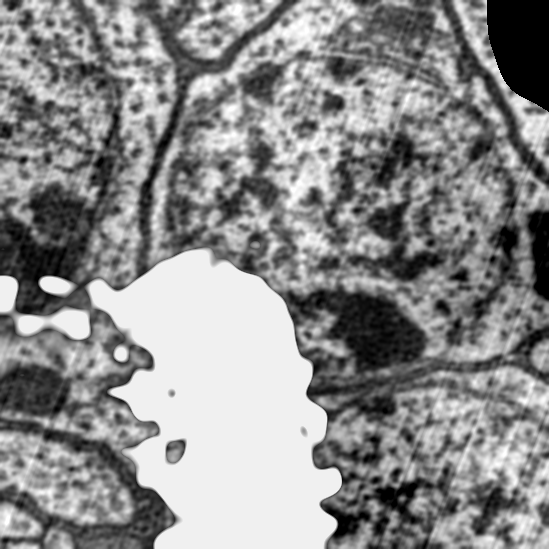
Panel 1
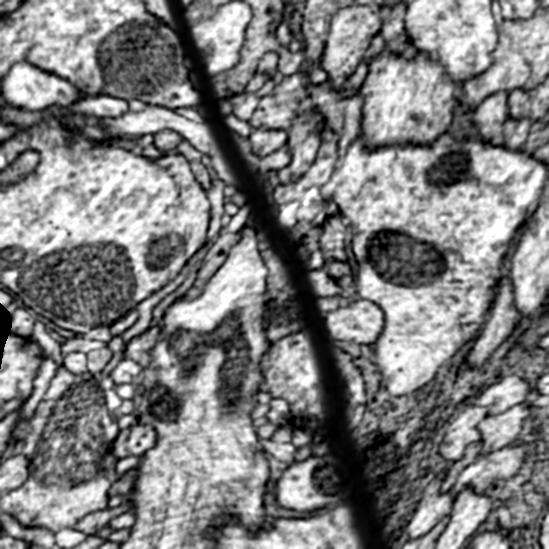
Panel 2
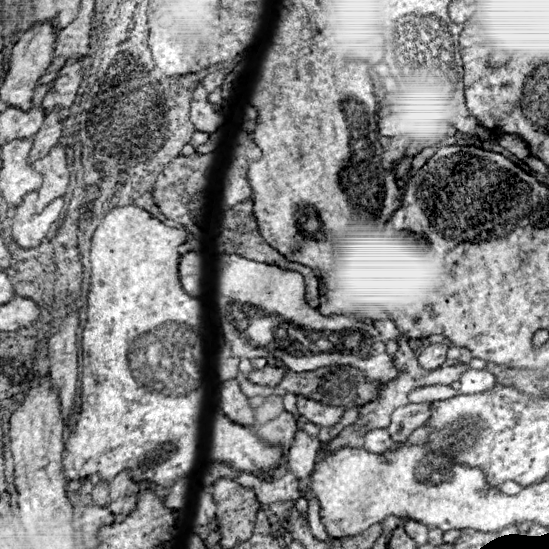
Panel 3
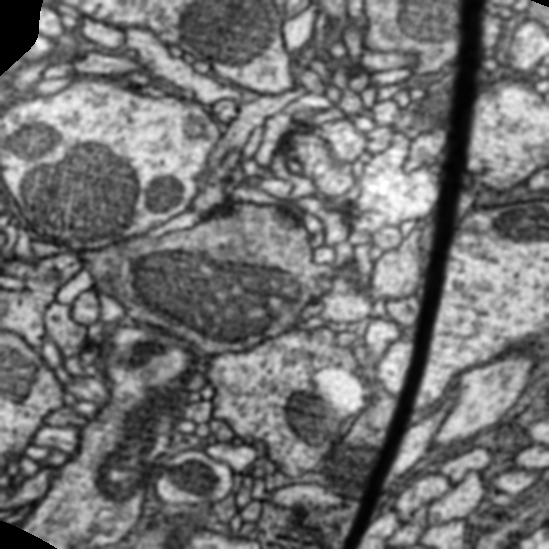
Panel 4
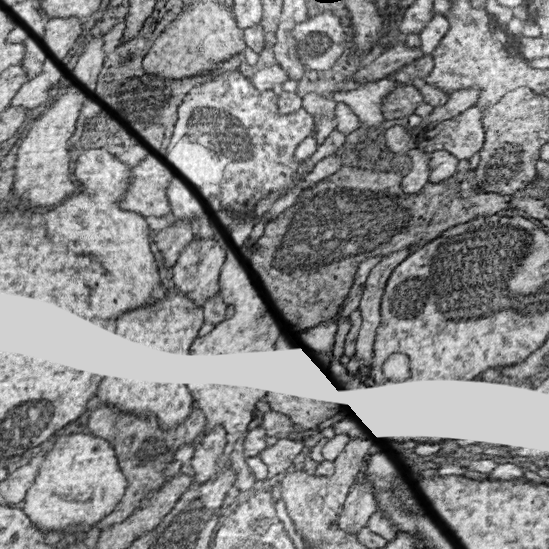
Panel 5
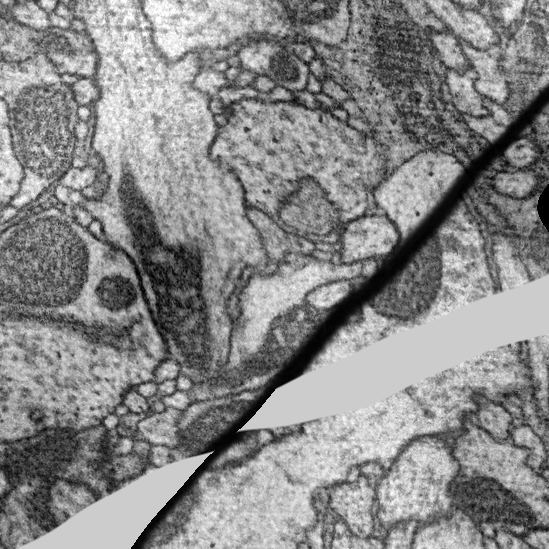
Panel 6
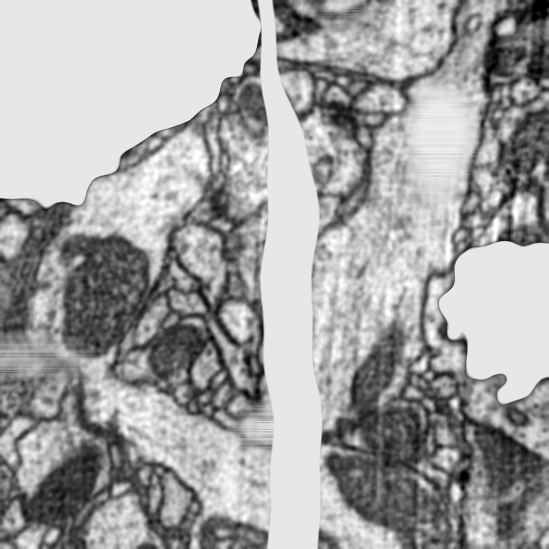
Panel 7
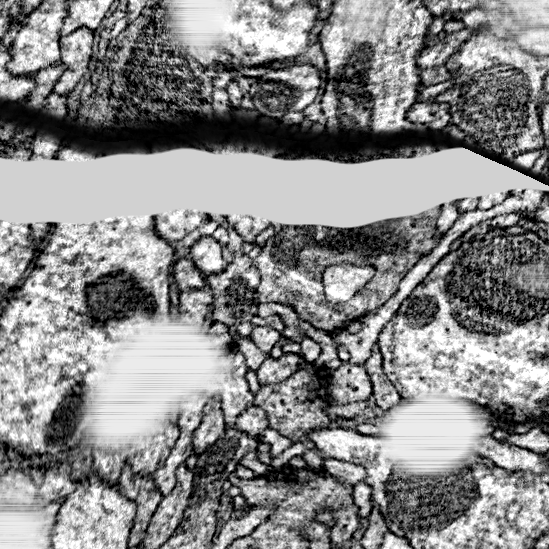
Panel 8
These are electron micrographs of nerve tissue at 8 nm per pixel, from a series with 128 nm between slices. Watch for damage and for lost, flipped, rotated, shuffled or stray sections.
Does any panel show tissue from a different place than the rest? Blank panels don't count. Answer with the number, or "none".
1

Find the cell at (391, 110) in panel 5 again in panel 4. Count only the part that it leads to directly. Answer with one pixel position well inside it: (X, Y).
(91, 388)

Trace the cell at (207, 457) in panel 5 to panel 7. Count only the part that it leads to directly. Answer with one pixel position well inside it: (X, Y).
(209, 362)

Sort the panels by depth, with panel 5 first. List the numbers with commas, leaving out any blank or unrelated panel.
5, 4, 8, 2, 3, 6, 7

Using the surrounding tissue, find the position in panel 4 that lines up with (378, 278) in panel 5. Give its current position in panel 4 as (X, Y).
(185, 222)

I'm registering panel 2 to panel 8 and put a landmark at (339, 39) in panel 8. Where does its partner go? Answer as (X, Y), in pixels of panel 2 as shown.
(246, 528)

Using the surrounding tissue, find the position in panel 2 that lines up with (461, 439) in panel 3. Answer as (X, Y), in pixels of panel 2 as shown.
(138, 51)

